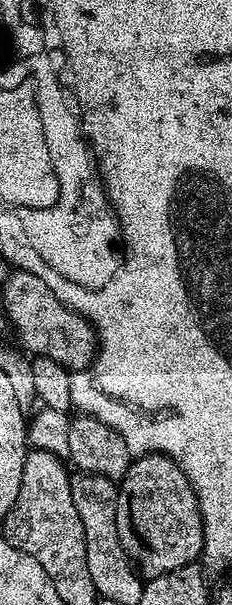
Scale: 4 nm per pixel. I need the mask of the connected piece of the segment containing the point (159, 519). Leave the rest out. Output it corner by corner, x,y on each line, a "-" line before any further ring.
141,455
129,462
116,493
116,520
122,549
145,580
196,563
204,555
204,522
196,491
168,455

